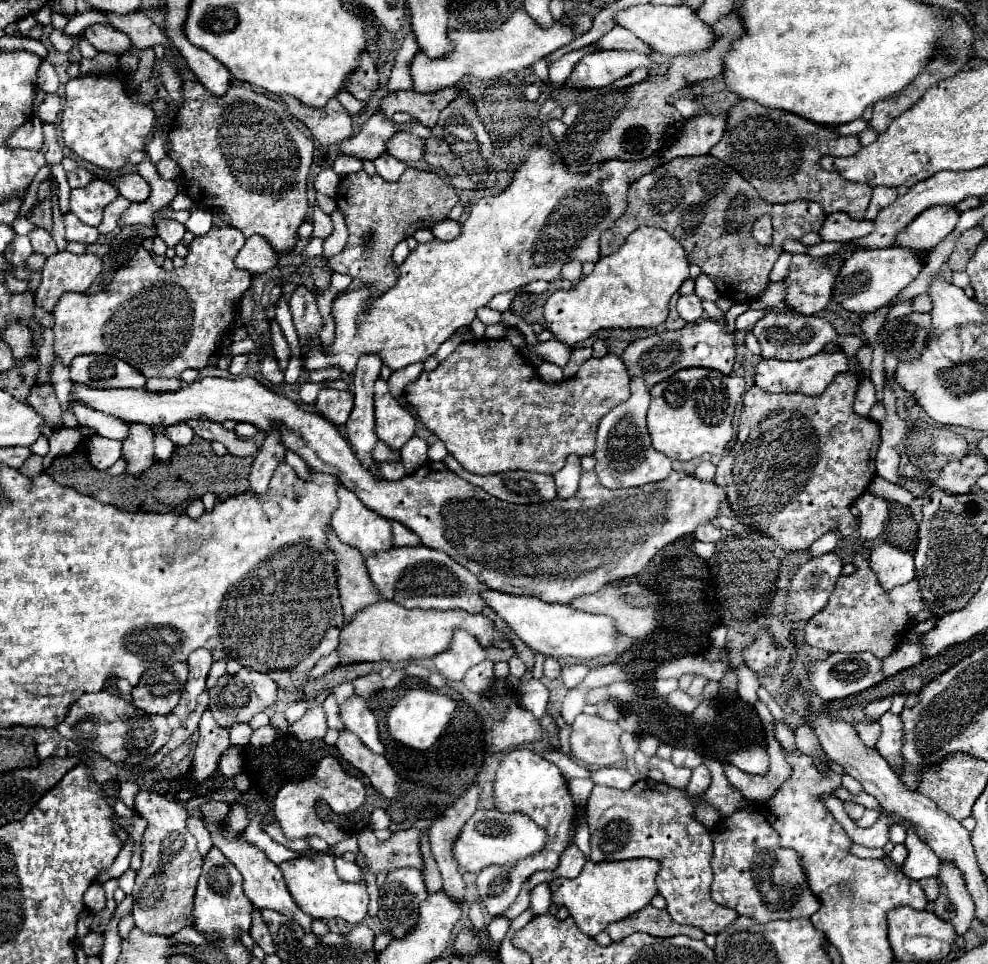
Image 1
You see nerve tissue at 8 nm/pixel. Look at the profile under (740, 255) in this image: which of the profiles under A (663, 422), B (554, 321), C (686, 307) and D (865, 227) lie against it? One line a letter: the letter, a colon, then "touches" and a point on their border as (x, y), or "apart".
A: apart
B: touches (655, 227)
C: apart
D: touches (822, 223)

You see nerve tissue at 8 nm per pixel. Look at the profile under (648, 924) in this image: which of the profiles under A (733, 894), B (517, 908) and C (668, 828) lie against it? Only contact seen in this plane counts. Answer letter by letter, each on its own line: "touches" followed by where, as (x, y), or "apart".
A: apart
B: apart
C: touches (671, 918)

